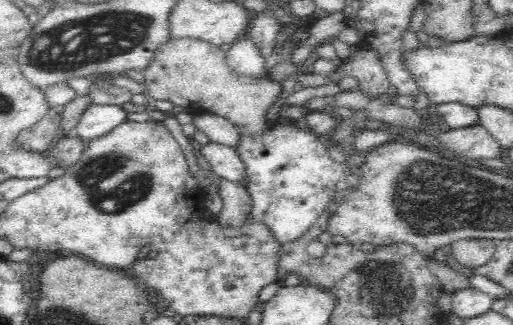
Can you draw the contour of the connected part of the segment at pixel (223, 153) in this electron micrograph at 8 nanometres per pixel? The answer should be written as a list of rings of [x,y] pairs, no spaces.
[[[210,141],[200,148],[198,154],[203,154],[211,162],[215,175],[225,178],[228,182],[246,183],[249,179],[247,161],[243,160],[236,148]]]

